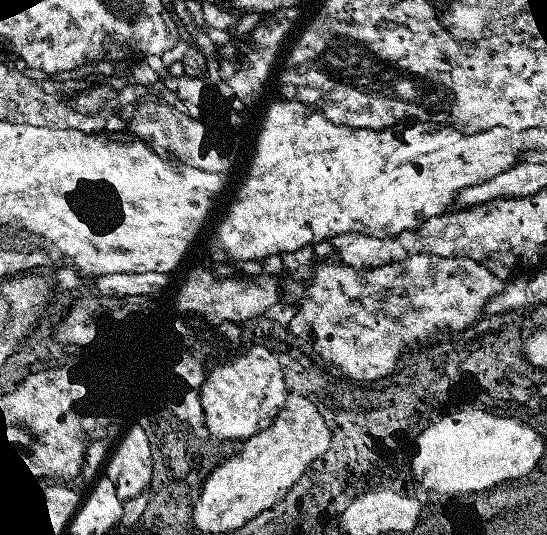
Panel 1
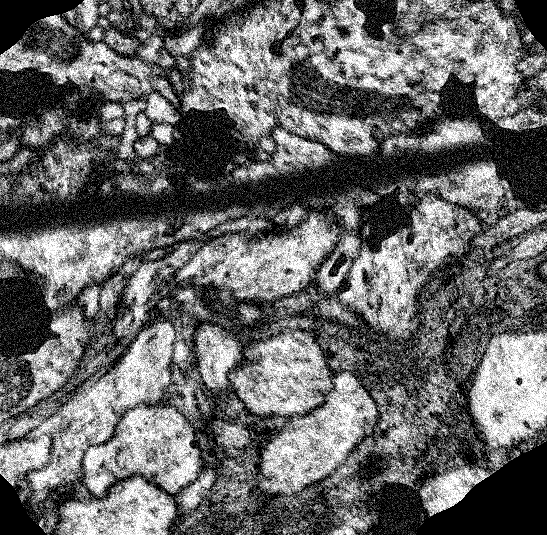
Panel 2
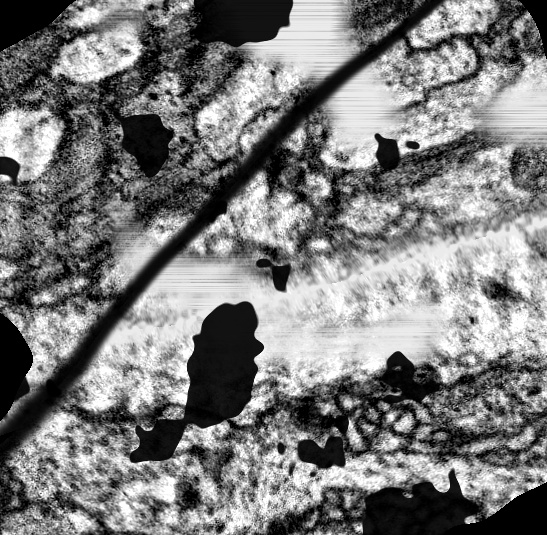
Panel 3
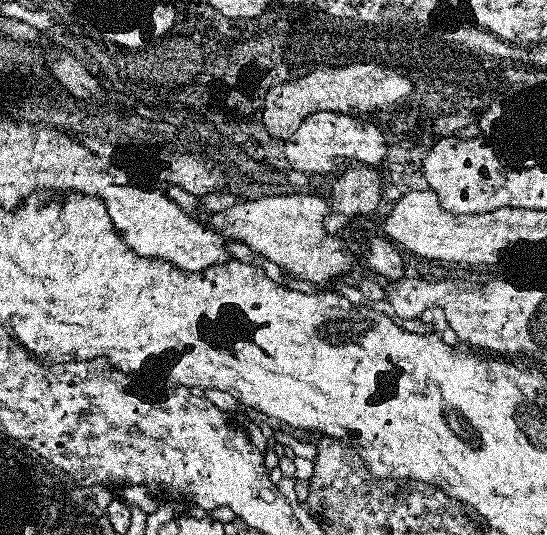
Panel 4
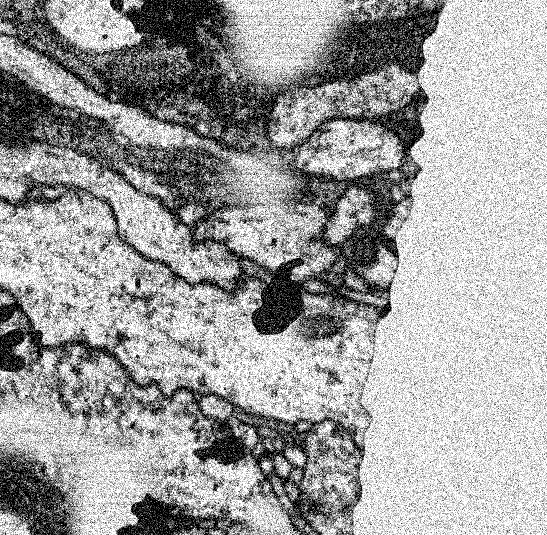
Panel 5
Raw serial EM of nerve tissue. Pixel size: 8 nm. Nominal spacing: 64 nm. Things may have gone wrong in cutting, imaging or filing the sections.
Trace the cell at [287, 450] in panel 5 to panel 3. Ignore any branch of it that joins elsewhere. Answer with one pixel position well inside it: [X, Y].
[406, 422]

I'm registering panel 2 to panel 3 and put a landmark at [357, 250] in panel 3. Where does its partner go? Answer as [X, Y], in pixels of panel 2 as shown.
[159, 246]

